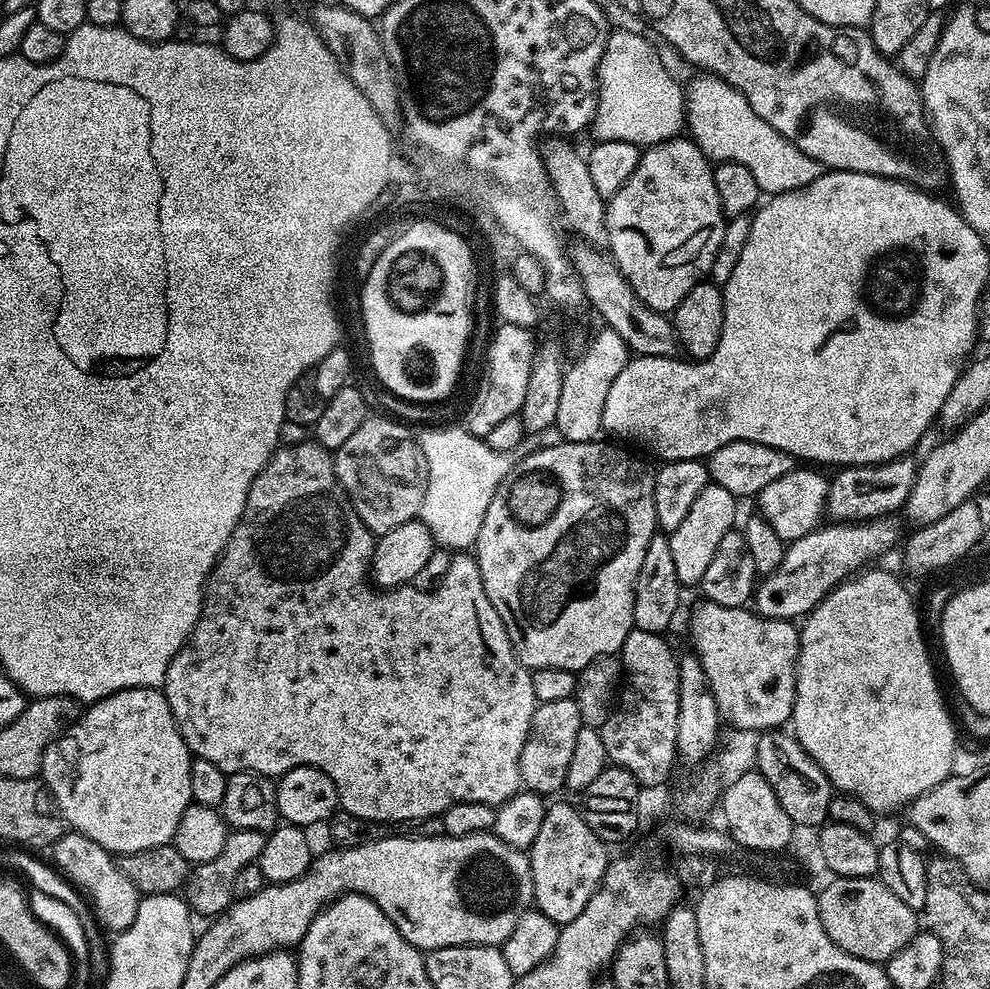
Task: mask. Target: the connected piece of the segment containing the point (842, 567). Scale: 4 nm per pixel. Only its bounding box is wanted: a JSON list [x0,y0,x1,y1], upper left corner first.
[754,515,901,622]

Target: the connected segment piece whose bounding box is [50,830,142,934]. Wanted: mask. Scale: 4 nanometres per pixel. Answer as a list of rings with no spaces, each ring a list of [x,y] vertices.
[[[71,830],[56,839],[56,843],[51,845],[51,852],[51,863],[87,897],[97,921],[109,933],[125,932],[130,922],[134,922],[134,914],[138,914],[142,893],[134,886],[134,882],[130,882],[130,878],[126,878],[126,874],[122,874],[113,853],[98,846],[98,842],[90,842],[90,838]]]

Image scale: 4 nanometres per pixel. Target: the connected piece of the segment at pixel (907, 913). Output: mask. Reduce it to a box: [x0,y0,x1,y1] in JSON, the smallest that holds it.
[818,878,918,965]

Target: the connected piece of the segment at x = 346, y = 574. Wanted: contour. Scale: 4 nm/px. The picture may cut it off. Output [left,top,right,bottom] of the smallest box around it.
[162,442,538,826]

